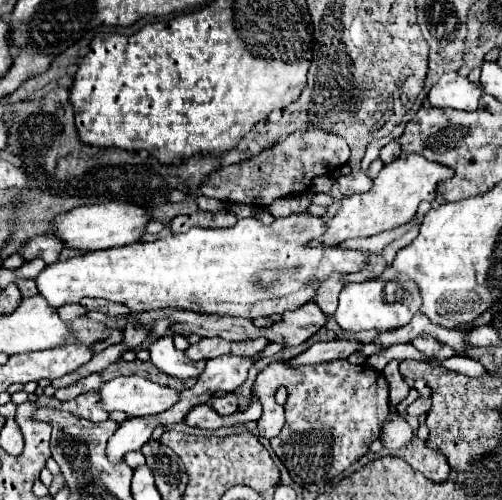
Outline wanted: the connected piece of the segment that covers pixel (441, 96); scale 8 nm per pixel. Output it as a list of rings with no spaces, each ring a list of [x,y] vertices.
[[[447,72],[439,78],[437,84],[429,90],[429,102],[437,108],[455,108],[455,110],[475,110],[479,96],[483,92],[471,84],[465,76],[457,72]]]

